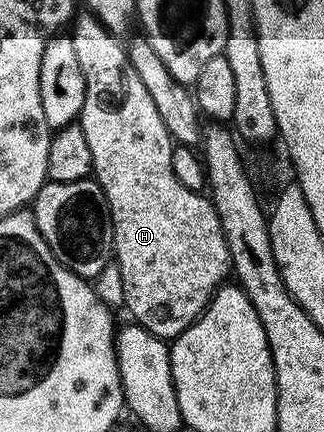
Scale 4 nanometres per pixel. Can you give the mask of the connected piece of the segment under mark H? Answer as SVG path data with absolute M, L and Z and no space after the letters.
M85 17L73 19L68 36L72 40L72 48L76 48L76 60L80 60L80 72L84 72L86 81L80 125L84 140L88 140L88 152L92 152L92 177L100 184L110 209L114 233L112 258L118 263L120 277L124 280L124 310L148 332L163 340L173 340L198 319L218 287L231 277L228 244L209 197L205 193L184 188L184 184L176 180L176 172L172 172L176 143L170 137L164 121L160 120L143 81L132 68L127 47L123 43L121 46L118 43L121 41L97 18Z

